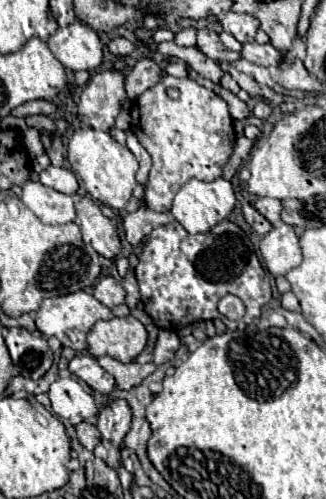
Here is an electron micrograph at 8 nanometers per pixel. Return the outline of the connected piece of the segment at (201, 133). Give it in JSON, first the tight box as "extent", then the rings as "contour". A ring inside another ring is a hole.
{"extent":[130,74,236,212],"contour":[[[164,74],[156,86],[148,88],[136,102],[132,102],[130,130],[136,134],[136,138],[148,150],[148,154],[152,156],[152,162],[154,162],[152,170],[150,170],[148,184],[146,184],[146,206],[154,212],[168,212],[172,208],[174,194],[190,178],[210,182],[210,180],[216,180],[218,176],[222,176],[222,166],[228,162],[232,148],[234,148],[234,140],[236,140],[234,128],[232,128],[232,116],[228,112],[226,102],[220,96],[216,96],[214,92],[200,86],[196,80],[174,78],[168,74]],[[166,88],[178,88],[180,96],[176,100],[168,98]]]}

